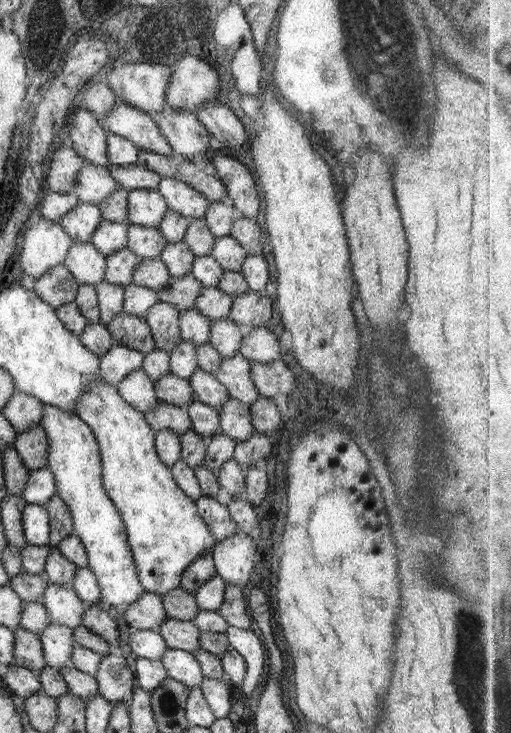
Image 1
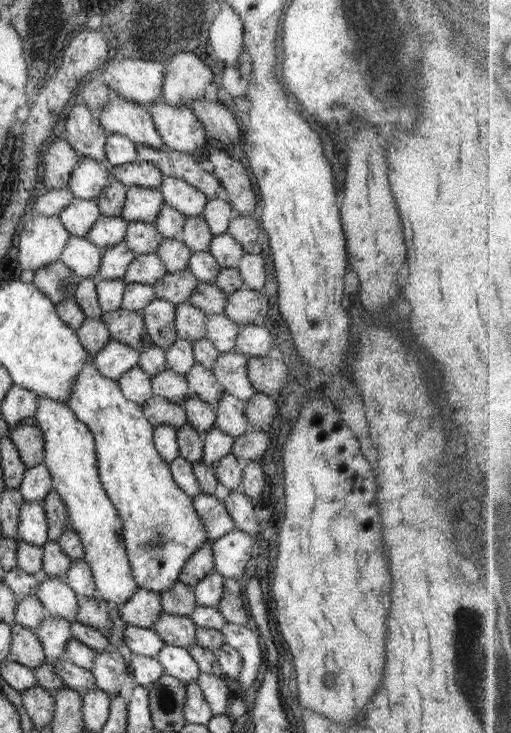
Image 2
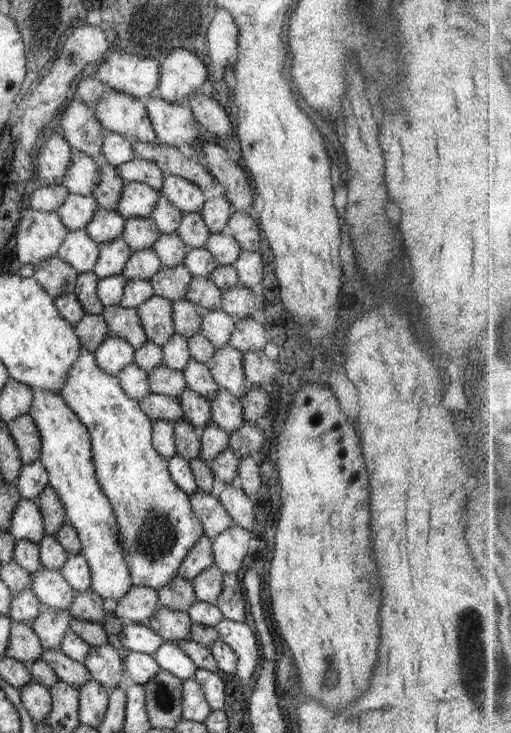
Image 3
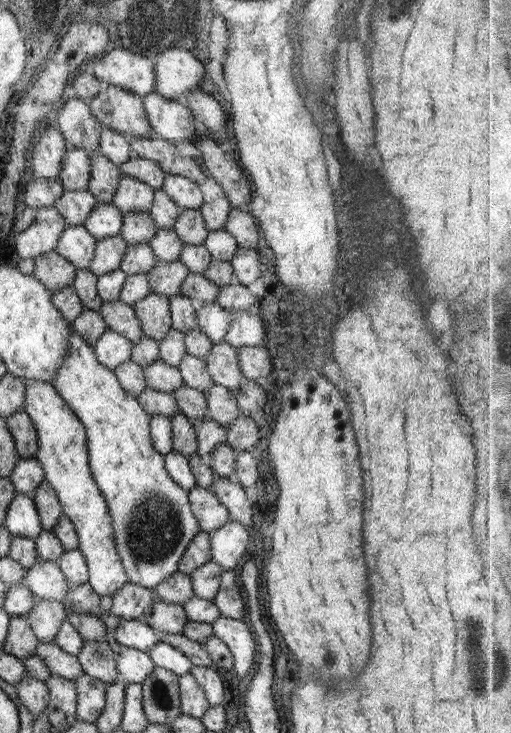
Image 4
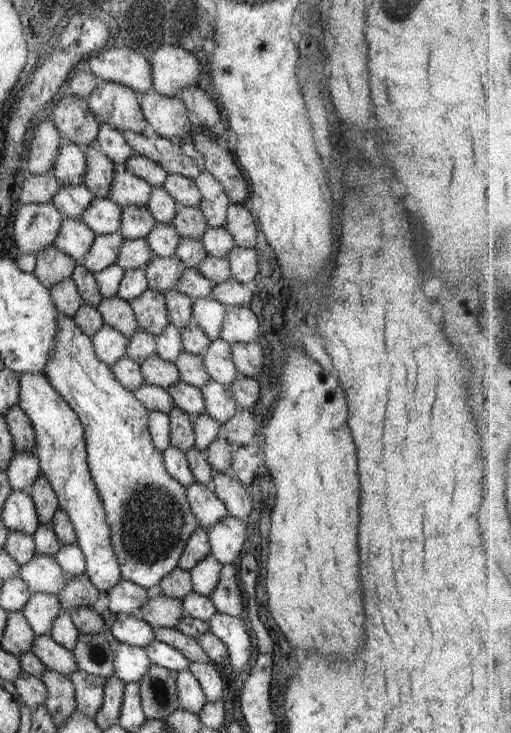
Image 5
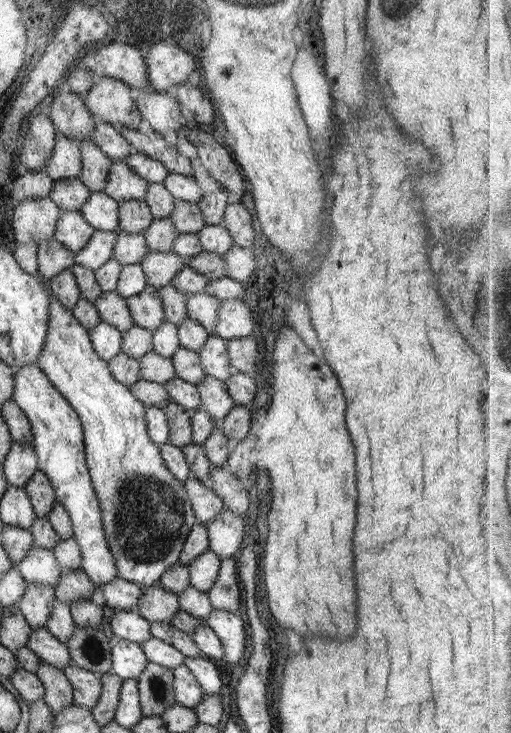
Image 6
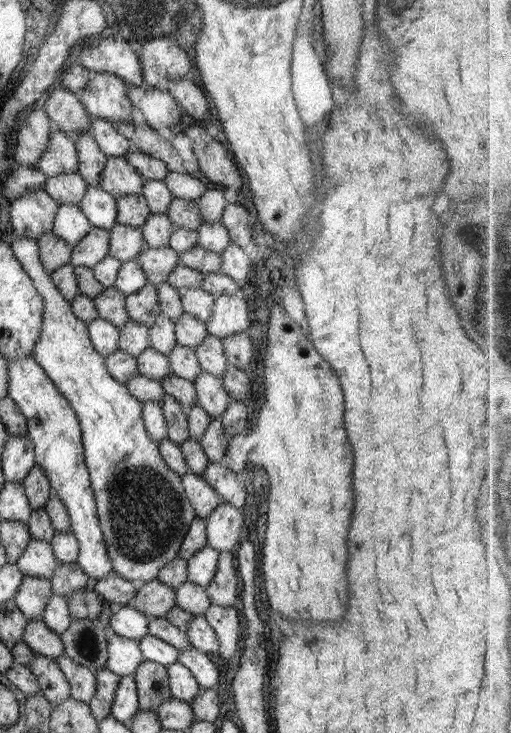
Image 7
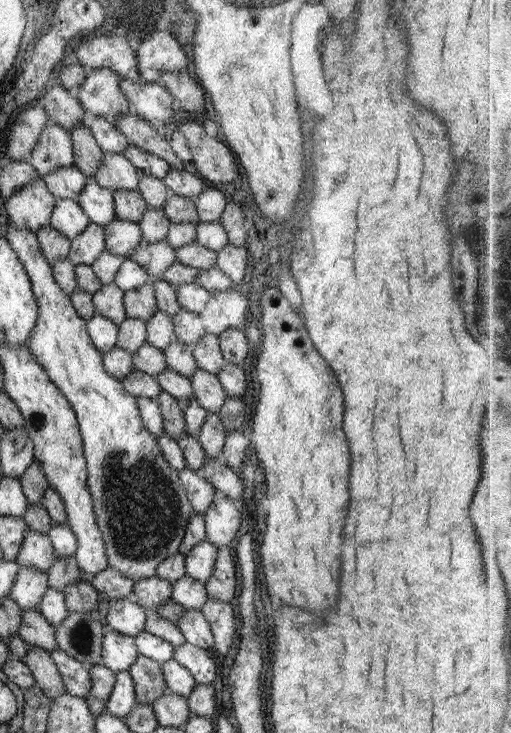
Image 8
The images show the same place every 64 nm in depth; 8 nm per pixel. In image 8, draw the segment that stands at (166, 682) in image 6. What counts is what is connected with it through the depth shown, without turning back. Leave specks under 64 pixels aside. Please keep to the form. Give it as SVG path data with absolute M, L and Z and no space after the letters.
M138 655L138 659L130 665L129 673L138 703L152 704L164 693L171 692L164 680L161 664L155 660Z

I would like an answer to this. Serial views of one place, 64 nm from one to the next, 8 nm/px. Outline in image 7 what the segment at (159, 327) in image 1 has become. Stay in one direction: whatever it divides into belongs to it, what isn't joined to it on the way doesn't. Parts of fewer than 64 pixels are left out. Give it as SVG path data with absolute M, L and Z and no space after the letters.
M146 283L142 289L135 293L125 295L125 307L130 320L148 328L154 325L156 316L162 313L157 288L150 283Z

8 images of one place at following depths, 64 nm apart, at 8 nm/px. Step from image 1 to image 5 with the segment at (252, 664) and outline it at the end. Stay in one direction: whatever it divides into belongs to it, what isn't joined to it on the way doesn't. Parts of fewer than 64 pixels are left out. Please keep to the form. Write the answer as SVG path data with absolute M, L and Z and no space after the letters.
M216 611L216 614L208 620L210 631L214 633L226 645L229 664L236 672L244 670L250 662L252 654L252 642L250 634L246 630L246 624L241 617L233 617Z

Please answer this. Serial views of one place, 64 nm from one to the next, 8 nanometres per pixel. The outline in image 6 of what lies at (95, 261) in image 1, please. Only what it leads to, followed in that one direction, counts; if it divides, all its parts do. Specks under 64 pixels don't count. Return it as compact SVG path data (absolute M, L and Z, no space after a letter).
M62 210L56 223L53 238L62 243L67 250L76 254L86 246L86 242L94 231L94 227L86 222L81 211Z

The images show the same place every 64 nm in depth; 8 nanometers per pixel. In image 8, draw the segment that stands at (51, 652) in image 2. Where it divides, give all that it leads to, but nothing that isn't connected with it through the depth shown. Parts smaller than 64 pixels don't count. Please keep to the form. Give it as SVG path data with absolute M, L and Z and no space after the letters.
M19 566L18 575L14 577L14 585L9 597L20 606L22 611L26 609L38 609L40 599L49 589L48 576L44 571L36 567Z

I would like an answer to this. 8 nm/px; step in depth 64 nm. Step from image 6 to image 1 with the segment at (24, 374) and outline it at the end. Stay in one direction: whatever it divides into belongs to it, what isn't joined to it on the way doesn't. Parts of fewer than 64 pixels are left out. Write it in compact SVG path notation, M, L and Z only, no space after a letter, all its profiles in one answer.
M44 405L41 427L48 436L47 468L53 473L57 495L67 504L74 534L82 541L88 567L95 574L101 601L107 606L124 607L138 601L145 592L136 574L134 556L128 544L126 528L101 480L99 447L91 428L72 411Z

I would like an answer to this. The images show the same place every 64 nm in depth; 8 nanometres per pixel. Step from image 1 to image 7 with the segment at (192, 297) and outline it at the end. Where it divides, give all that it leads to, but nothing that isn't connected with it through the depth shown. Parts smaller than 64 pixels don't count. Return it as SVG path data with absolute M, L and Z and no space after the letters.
M160 246L144 248L140 255L134 257L134 261L146 275L148 283L156 286L166 283L167 276L180 266L179 258L179 254L169 246Z

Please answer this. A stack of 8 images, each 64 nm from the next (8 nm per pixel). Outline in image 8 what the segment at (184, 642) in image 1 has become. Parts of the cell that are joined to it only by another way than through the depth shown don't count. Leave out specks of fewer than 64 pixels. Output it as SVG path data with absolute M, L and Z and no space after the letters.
M158 575L144 577L134 581L130 598L146 609L146 612L158 610L158 605L172 598L172 584Z

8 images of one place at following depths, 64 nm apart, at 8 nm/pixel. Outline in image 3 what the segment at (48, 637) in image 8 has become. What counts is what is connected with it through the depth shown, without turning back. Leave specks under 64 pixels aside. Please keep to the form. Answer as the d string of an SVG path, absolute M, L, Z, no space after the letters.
M44 648L41 659L47 662L48 666L56 672L56 676L60 678L60 681L64 681L74 687L79 688L82 686L82 683L92 679L90 672L82 663L64 655L63 652L60 652L59 648Z

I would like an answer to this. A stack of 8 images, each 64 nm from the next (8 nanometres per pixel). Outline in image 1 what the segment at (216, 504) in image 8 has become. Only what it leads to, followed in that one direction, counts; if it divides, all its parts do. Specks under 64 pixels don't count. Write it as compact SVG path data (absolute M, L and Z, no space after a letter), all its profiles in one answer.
M240 532L216 543L211 552L216 574L242 588L252 582L259 554L255 540Z

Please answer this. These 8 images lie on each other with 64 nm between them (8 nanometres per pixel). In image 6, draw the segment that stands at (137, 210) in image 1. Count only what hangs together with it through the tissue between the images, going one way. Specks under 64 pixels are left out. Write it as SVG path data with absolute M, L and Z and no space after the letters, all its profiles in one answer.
M123 160L112 161L108 169L108 181L104 185L104 192L117 201L128 199L144 201L148 183Z

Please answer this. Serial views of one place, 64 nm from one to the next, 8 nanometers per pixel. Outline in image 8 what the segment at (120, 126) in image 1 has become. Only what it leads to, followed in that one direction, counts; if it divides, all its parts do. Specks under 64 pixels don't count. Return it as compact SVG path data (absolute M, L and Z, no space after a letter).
M91 69L75 95L85 111L110 123L128 114L129 100L121 89L119 75L110 69Z

